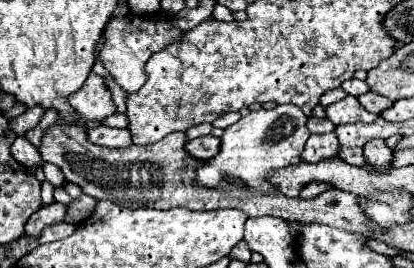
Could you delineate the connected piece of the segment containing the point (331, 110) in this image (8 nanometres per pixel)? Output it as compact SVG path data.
M346 97L338 103L332 103L326 107L326 117L334 125L346 125L346 123L372 123L378 119L376 113L366 111L356 97Z

